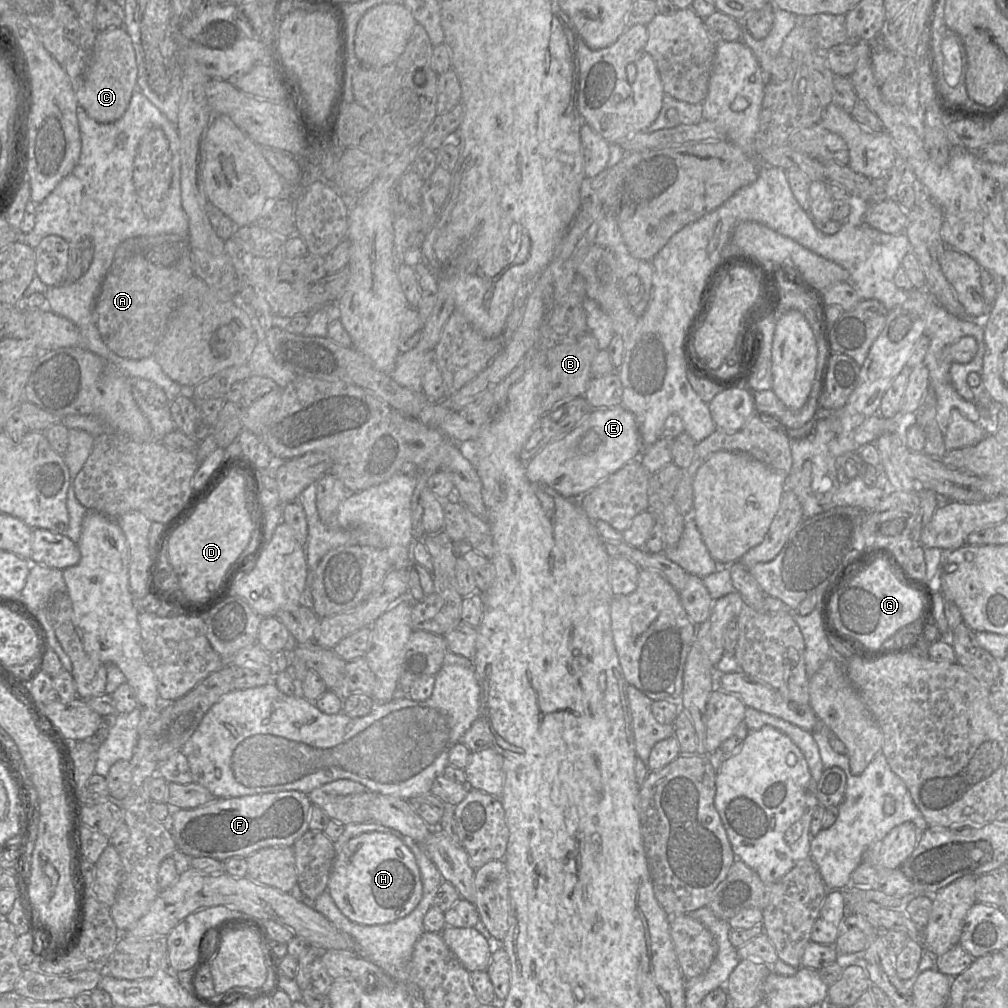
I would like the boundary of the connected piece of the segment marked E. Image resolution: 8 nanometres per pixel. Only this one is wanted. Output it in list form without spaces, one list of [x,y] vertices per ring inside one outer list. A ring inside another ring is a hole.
[[[622,406],[594,408],[569,433],[545,445],[525,463],[531,482],[552,487],[567,498],[577,498],[604,482],[627,463],[639,461],[644,451],[635,416]]]

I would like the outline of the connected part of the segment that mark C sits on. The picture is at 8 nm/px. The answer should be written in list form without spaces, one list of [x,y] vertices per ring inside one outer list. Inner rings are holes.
[[[123,27],[99,31],[85,74],[76,90],[78,104],[87,114],[100,123],[112,123],[127,110],[133,94],[137,91],[138,65],[133,42]]]

